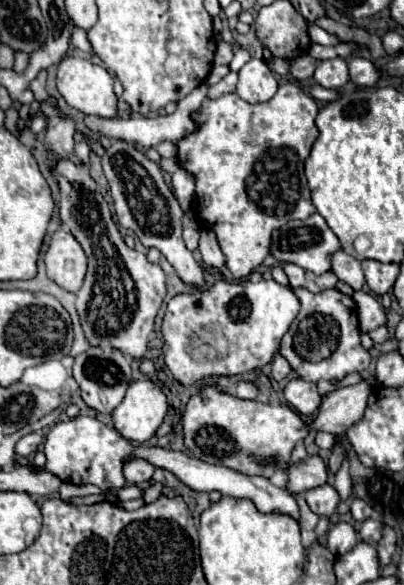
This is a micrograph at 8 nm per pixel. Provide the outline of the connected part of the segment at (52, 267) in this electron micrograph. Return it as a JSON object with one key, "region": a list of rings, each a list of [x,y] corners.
{"region":[[[64,230],[52,234],[44,256],[48,278],[70,292],[78,292],[86,276],[86,254],[76,238]]]}

